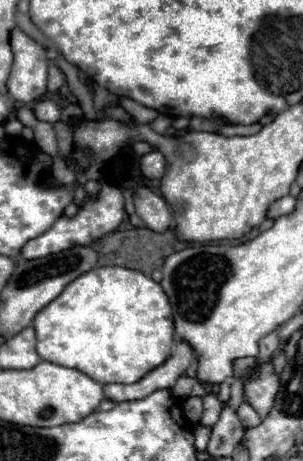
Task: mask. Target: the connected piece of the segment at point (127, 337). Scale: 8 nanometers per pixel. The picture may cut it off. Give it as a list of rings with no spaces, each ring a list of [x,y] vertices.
[[[101,266],[75,278],[33,320],[37,332],[37,354],[53,364],[77,368],[99,384],[133,384],[167,360],[173,348],[173,312],[163,288],[139,270]]]

